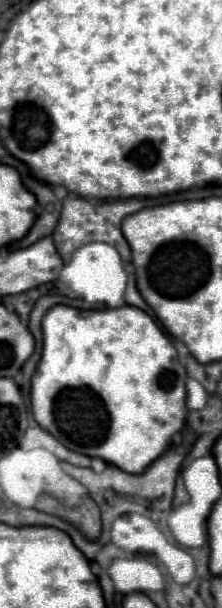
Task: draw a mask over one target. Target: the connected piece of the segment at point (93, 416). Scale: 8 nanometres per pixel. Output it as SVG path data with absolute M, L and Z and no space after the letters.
M52 306L52 310L48 310L48 314L44 316L42 322L42 334L44 334L44 350L42 350L42 358L38 362L38 368L32 376L32 412L36 422L46 428L56 440L60 440L66 448L86 454L86 456L96 456L102 458L114 466L118 466L124 472L130 474L140 474L144 472L170 444L172 436L176 432L180 432L180 428L184 426L184 418L186 418L186 370L184 366L178 362L178 352L174 348L174 344L170 342L170 338L158 328L158 324L140 308L136 306L120 306L120 308L104 308L104 310L76 310L72 306Z

